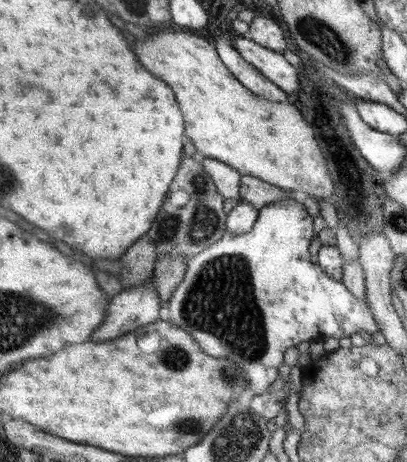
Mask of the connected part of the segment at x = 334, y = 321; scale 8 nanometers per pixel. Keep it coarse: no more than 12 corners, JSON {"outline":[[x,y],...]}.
{"outline":[[300,199],[187,260],[170,323],[248,392],[300,342],[379,332],[310,260]]}

